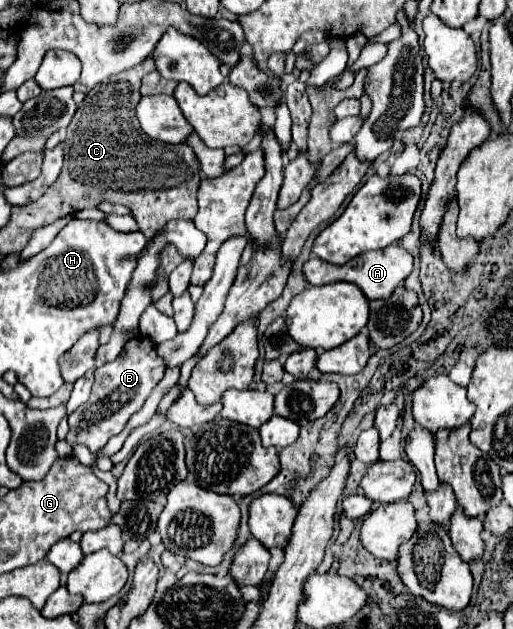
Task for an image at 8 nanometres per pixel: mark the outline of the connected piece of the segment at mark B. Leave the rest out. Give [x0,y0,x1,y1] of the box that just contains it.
[66,335,164,453]

